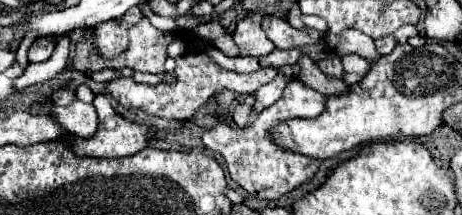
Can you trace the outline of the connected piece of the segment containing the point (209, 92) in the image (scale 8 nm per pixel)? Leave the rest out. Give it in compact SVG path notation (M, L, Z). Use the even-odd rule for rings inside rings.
M185 54L175 60L175 80L171 84L159 84L157 88L149 84L139 84L133 78L113 78L107 82L105 92L111 94L123 108L141 108L151 116L167 120L189 120L205 102L209 102L219 90L227 88L239 94L253 94L259 86L269 84L277 76L275 68L263 68L253 74L237 74L221 68L209 54Z

